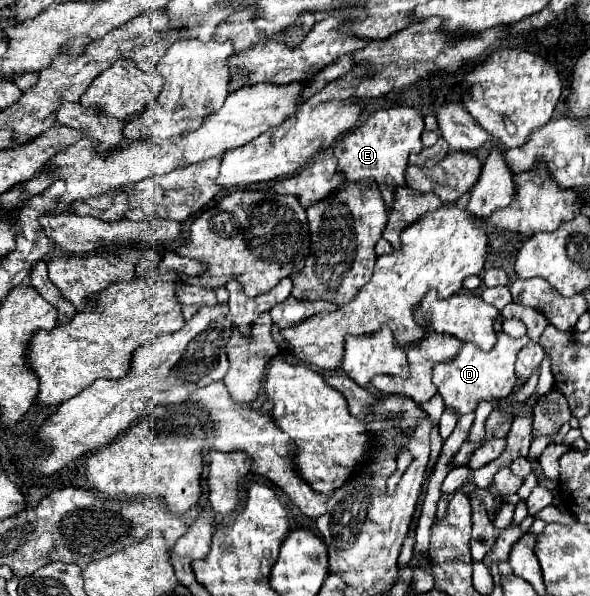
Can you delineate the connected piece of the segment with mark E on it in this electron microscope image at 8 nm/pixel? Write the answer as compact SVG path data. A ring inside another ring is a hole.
M401 104L401 106L391 106L391 108L387 108L387 110L375 110L375 112L369 114L369 118L367 118L361 126L357 126L357 128L351 130L351 132L345 132L345 134L337 140L337 144L335 144L335 158L339 160L339 172L343 172L343 174L345 174L349 180L353 180L353 182L375 180L375 182L379 184L379 190L381 190L381 194L383 194L383 198L385 198L385 204L387 204L387 208L389 208L389 204L393 202L393 188L395 188L397 184L405 184L405 168L407 168L407 164L409 164L409 154L411 154L411 152L421 152L421 148L423 148L423 144L421 144L421 132L423 132L423 114L421 114L421 108L419 108L419 106Z

